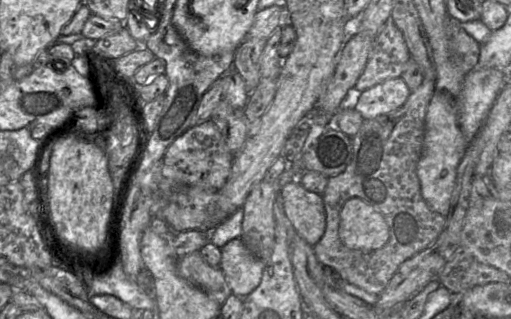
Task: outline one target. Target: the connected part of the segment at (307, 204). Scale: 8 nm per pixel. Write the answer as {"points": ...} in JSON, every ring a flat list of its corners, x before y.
{"points":[[297,180,280,189,284,212,294,230,314,246,325,231,325,210,322,196,306,190]]}

